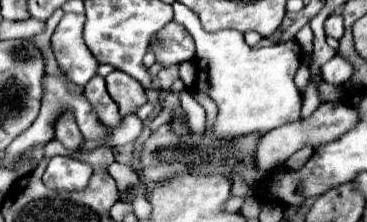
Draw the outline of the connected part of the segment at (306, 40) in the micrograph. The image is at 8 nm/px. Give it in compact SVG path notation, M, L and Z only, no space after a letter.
M304 25L304 27L300 29L300 33L296 35L296 39L298 39L298 43L300 43L302 51L306 51L306 53L310 55L310 57L308 57L308 61L312 63L312 59L314 59L314 55L312 55L312 51L314 51L314 33L312 33L310 25Z

